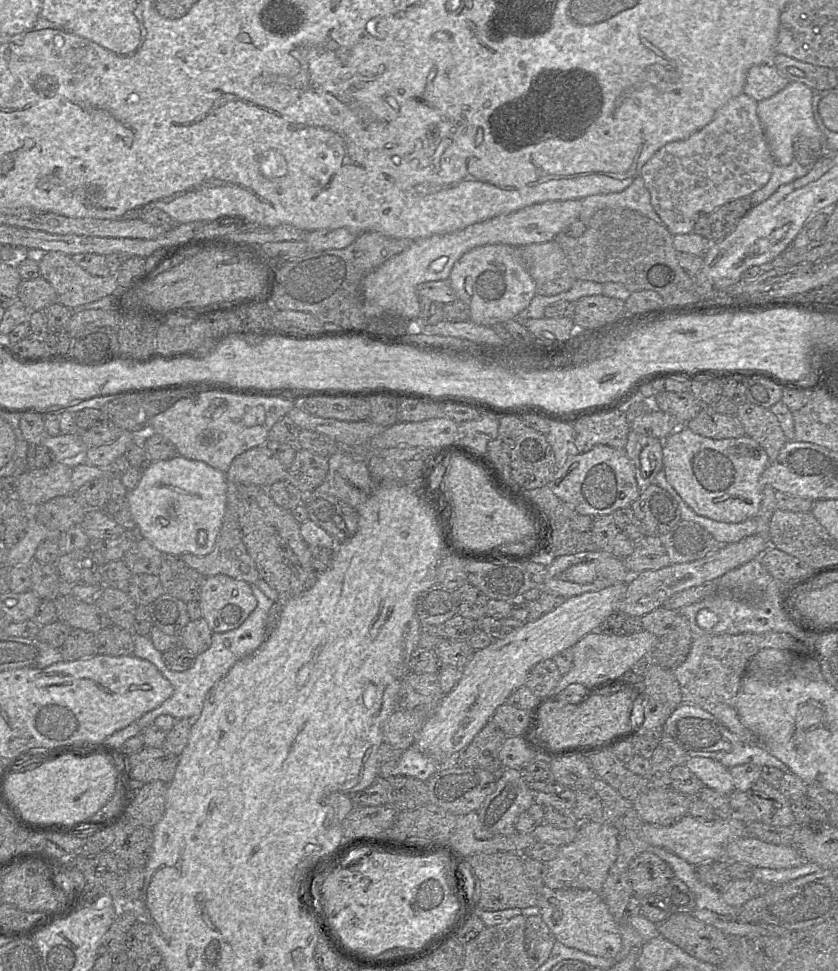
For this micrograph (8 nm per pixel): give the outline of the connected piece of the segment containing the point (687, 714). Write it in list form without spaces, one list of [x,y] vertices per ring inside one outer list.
[[[682,703],[662,727],[686,752],[733,752],[744,745],[708,711],[693,703]]]

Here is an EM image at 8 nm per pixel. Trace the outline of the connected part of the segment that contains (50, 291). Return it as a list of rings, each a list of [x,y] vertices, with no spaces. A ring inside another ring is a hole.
[[[44,278],[24,280],[19,285],[15,302],[20,302],[29,311],[43,311],[57,302],[57,293]]]

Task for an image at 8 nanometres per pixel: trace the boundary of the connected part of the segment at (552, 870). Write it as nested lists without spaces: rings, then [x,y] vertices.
[[[584,821],[578,825],[576,839],[558,848],[557,855],[546,864],[544,886],[557,889],[590,889],[600,892],[608,871],[618,854],[616,828],[606,821]]]

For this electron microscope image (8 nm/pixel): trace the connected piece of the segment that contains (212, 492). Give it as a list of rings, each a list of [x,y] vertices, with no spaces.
[[[178,455],[151,462],[142,470],[138,486],[128,493],[128,507],[140,536],[163,554],[205,556],[213,550],[222,528],[227,488],[226,473]]]

